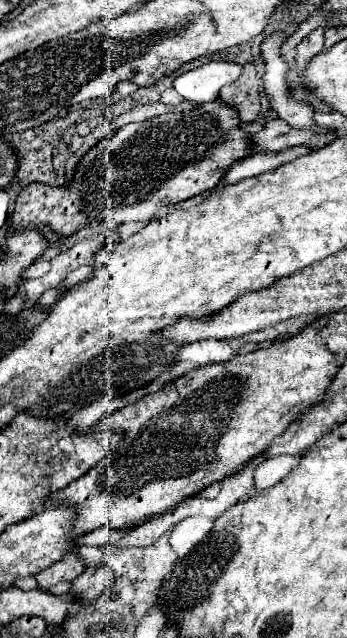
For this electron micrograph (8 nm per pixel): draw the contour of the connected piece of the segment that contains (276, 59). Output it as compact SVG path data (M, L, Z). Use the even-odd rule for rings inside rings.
M282 31L272 33L260 45L262 61L264 61L264 91L270 103L270 111L276 113L290 127L306 131L306 127L314 127L314 109L310 103L296 101L292 91L288 89L288 63L280 55L280 47L286 43L286 35Z

